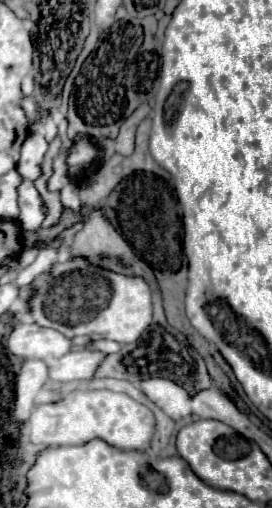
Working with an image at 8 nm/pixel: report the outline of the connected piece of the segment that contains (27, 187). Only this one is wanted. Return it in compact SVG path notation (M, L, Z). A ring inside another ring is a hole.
M22 178L22 182L18 184L18 208L22 230L38 230L46 216L46 210L42 206L42 198L36 192L34 184L26 178Z

